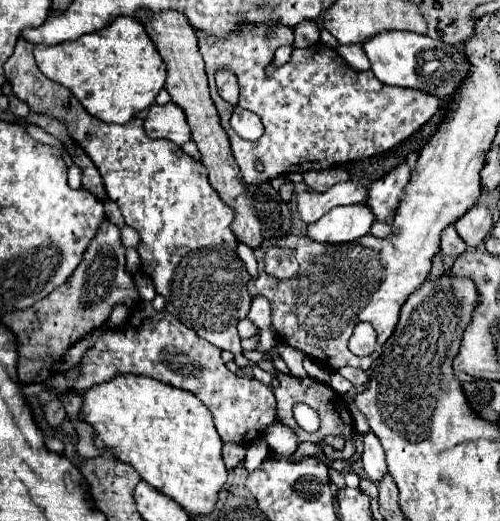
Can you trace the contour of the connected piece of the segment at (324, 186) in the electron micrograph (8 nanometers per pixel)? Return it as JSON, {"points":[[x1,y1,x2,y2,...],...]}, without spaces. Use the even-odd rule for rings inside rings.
{"points":[[333,167,333,169,327,169,327,171,307,171,307,173,303,173,303,181,307,185,311,185,313,189,317,189,317,191,327,191,335,183,349,181,349,179,351,179,351,175,343,167]]}

